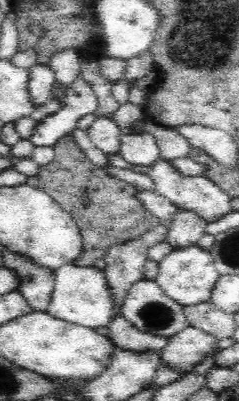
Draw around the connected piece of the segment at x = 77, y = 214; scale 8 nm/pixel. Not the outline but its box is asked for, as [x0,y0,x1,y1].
[27,132,163,267]

